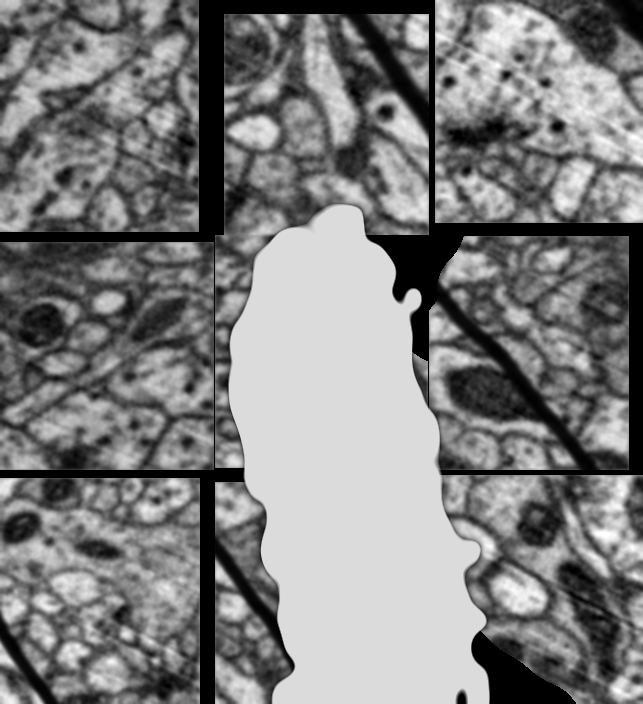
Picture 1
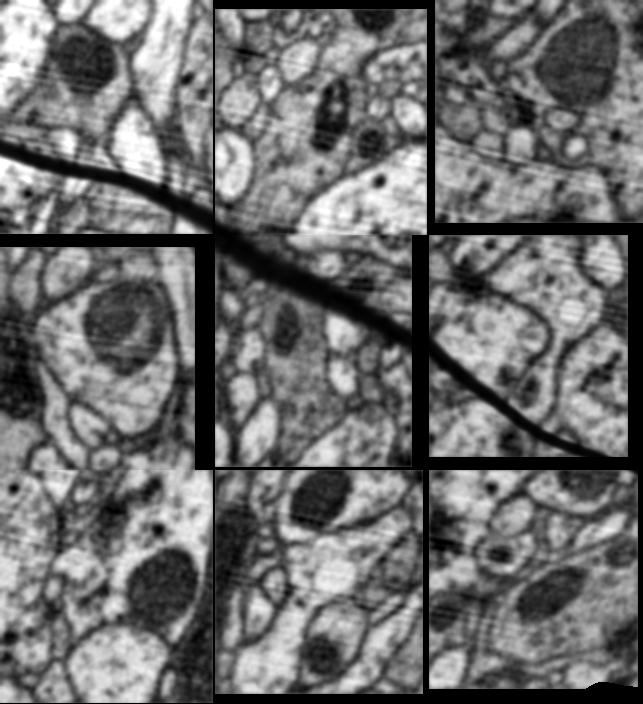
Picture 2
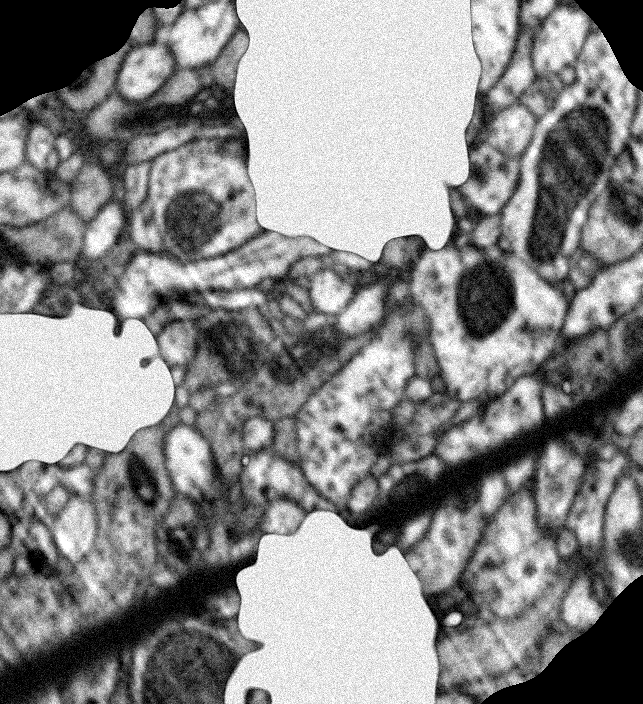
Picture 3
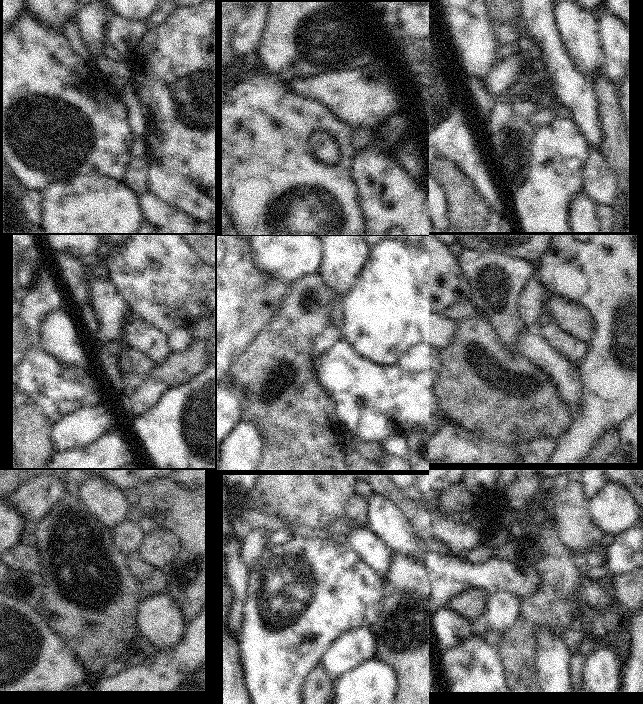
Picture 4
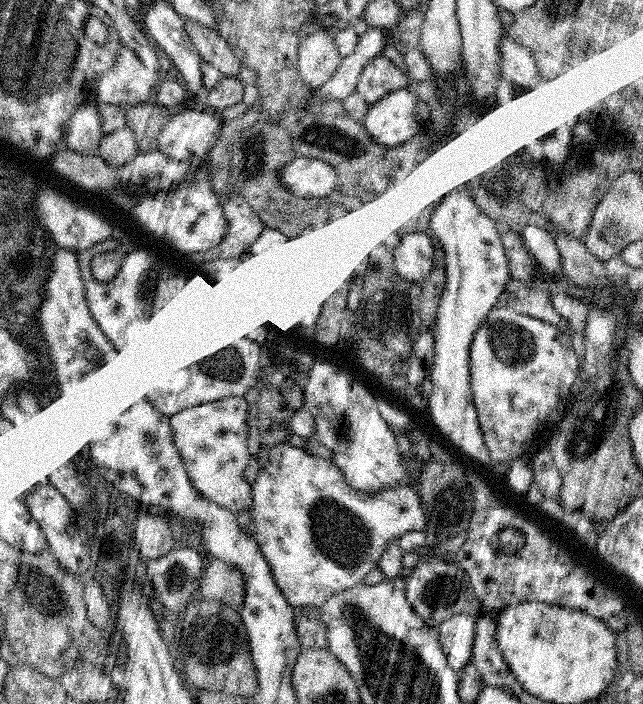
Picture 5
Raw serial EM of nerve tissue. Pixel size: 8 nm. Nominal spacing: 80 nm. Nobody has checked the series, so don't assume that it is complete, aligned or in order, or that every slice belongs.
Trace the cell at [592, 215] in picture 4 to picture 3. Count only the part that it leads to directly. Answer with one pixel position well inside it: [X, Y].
[487, 179]

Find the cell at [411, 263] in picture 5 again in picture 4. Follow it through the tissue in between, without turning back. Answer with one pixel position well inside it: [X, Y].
[615, 510]

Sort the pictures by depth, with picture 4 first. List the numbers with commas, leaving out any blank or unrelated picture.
4, 2, 1, 3, 5

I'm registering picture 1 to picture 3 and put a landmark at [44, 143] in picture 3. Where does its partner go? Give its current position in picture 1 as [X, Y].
[628, 677]

